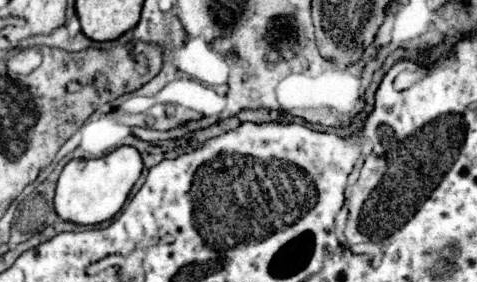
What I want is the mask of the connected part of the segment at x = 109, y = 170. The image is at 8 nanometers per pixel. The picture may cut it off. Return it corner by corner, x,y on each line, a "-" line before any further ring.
121,146
103,158
71,160
65,164
55,192
55,210
61,220
75,224
101,224
111,220
125,204
135,180
141,176
143,162
137,148

